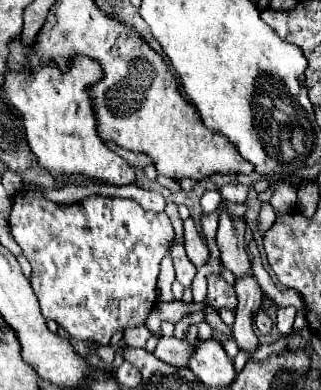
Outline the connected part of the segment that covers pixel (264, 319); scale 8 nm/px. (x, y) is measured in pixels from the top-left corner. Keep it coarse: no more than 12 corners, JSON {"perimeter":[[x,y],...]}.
{"perimeter":[[257,312],[255,324],[261,334],[271,331],[269,314]]}

